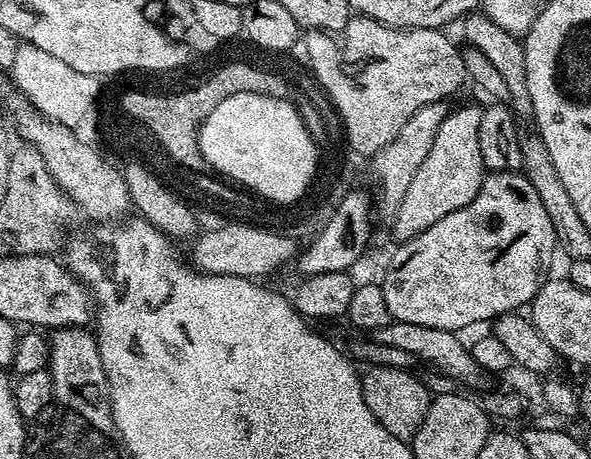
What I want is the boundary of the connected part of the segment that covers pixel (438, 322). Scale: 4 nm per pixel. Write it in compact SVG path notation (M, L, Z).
M519 171L488 172L475 198L461 207L461 211L437 219L429 231L421 231L421 235L394 247L395 254L387 265L387 274L381 278L385 304L389 306L392 318L454 331L462 331L466 325L479 325L482 321L491 323L503 313L522 310L548 280L551 260L557 256L552 220L532 183Z

